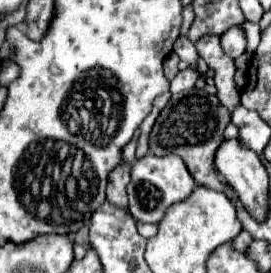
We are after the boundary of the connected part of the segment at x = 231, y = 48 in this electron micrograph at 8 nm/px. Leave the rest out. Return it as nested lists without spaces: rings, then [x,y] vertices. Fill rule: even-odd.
[[[241,26],[229,28],[225,34],[221,34],[221,44],[223,44],[223,50],[227,56],[231,56],[231,58],[241,56],[247,46],[247,38],[245,38],[243,28]]]

